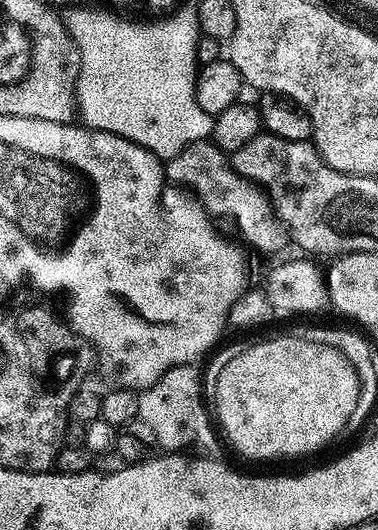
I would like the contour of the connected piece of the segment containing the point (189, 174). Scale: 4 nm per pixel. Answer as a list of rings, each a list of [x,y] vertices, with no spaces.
[[[211,139],[199,140],[186,150],[182,150],[172,160],[167,161],[166,176],[169,181],[184,184],[199,199],[209,213],[225,212],[236,219],[240,232],[260,252],[280,252],[289,247],[290,237],[284,224],[277,218],[267,192],[259,184],[253,183],[245,176],[232,169],[229,157],[217,148]]]

